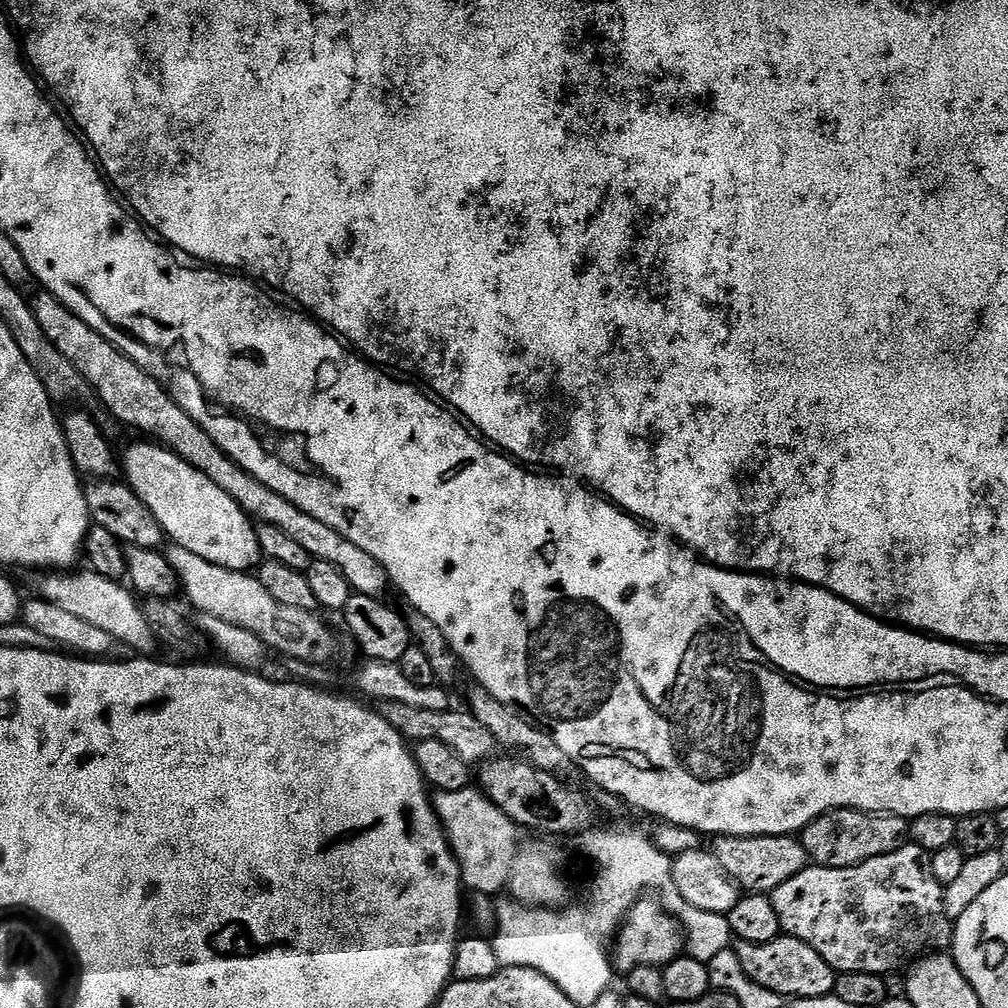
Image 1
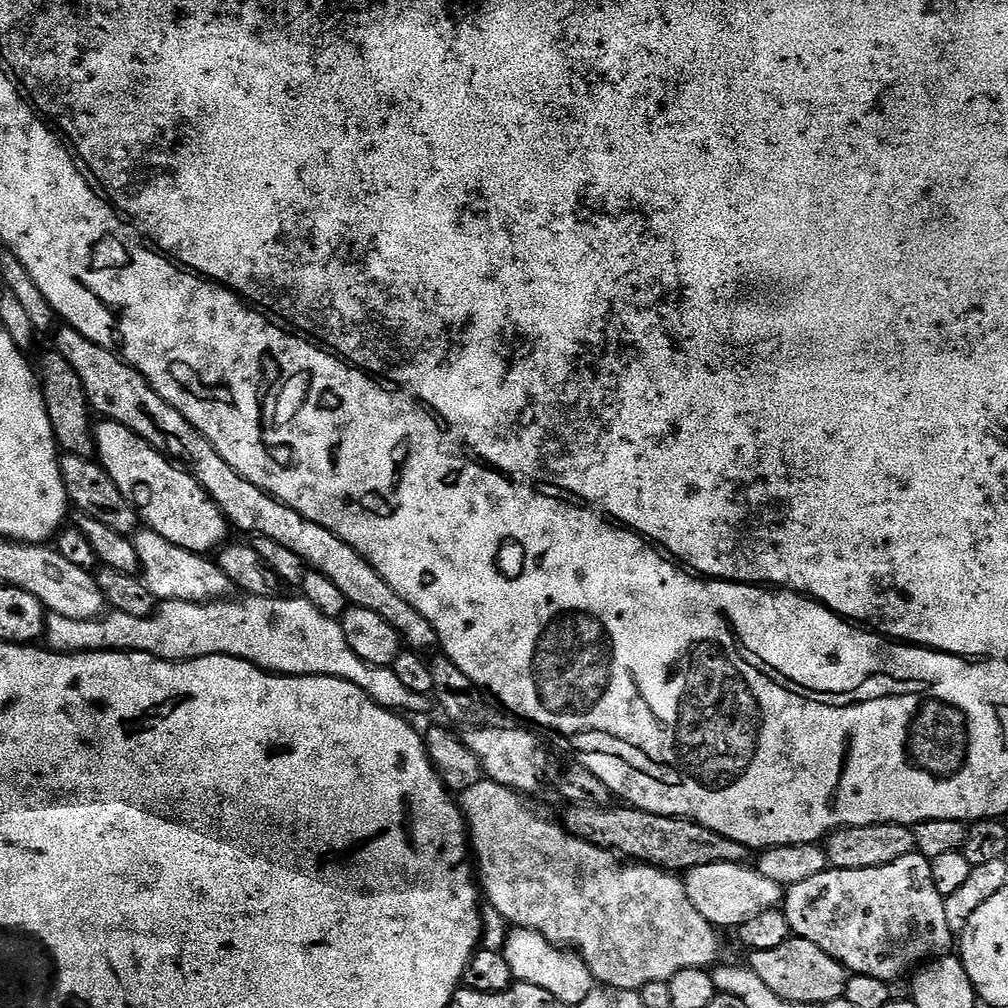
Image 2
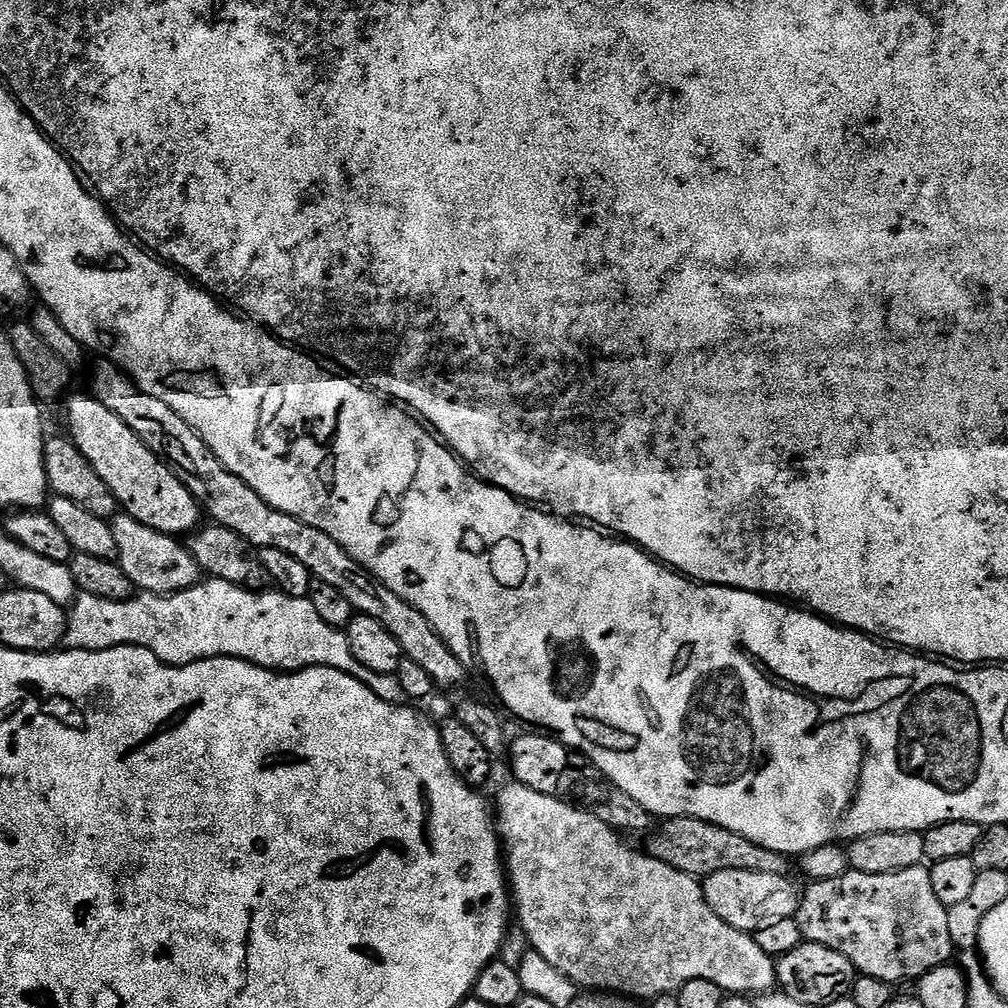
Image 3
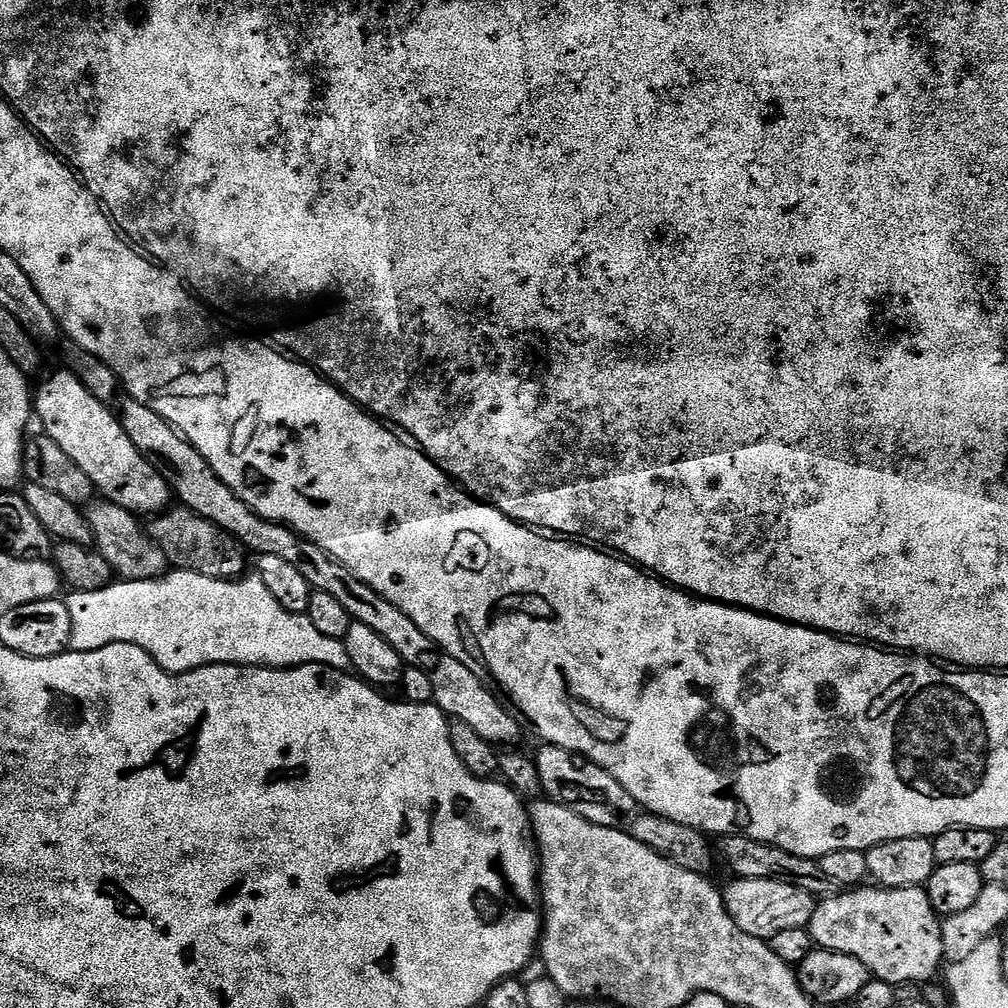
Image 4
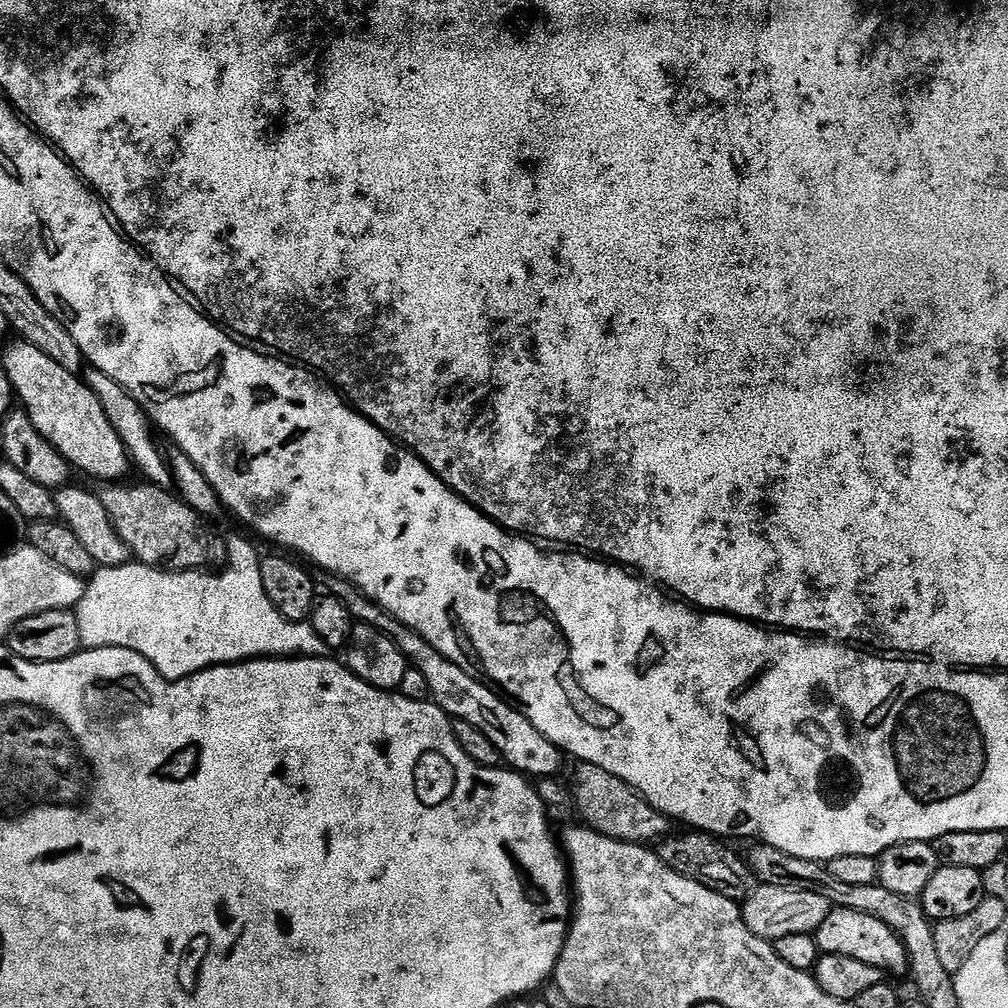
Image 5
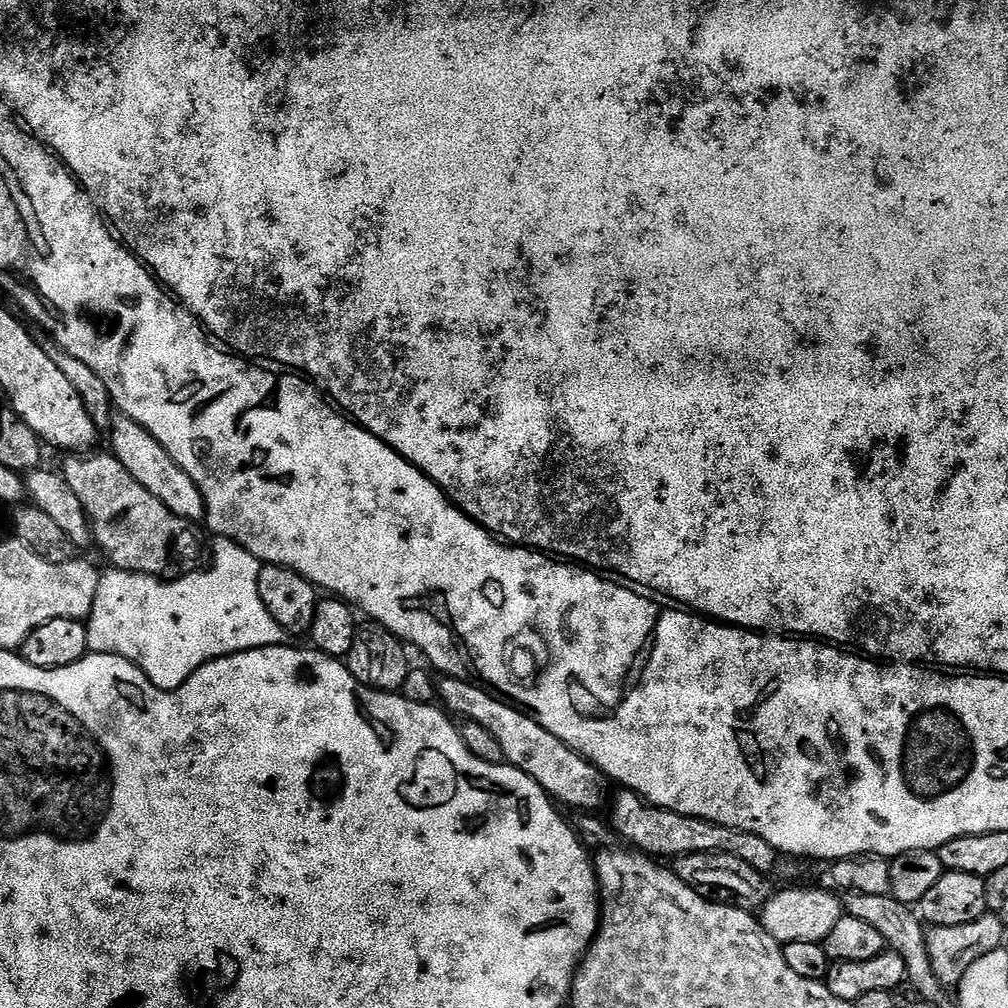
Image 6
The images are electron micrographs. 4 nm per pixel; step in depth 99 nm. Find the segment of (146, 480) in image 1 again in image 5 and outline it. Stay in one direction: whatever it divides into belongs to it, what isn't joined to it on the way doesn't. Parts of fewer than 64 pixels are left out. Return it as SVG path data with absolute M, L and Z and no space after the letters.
M15 342L4 352L2 366L6 370L8 380L12 383L12 391L22 403L30 422L51 444L68 459L73 469L85 472L100 482L120 482L130 472L130 461L126 446L122 446L122 438L110 426L110 418L106 418L106 410L102 410L102 402L98 402L87 384L77 373L58 366L54 358L42 354L38 346Z

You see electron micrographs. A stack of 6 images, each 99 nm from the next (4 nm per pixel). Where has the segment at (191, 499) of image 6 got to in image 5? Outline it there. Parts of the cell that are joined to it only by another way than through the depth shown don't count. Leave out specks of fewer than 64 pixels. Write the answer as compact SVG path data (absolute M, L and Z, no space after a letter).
M91 366L85 367L82 379L88 389L96 395L98 402L102 402L102 410L106 410L106 418L110 418L110 426L114 426L118 438L122 438L122 446L126 446L131 467L135 471L137 468L144 475L141 477L147 483L159 488L171 489L172 465L166 452L164 456L163 450L156 445L157 433L154 431L154 425L149 420L147 412L140 408L140 403L121 384L114 382L110 374L102 374L102 370Z

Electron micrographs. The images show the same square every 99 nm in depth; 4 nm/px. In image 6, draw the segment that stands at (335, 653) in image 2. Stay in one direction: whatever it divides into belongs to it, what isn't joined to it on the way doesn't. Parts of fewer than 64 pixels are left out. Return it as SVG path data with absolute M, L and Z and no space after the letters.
M215 537L210 544L210 560L212 556L213 568L209 572L197 570L189 572L179 578L172 578L165 582L163 579L154 576L143 576L137 572L123 572L120 568L112 568L101 575L98 582L98 594L94 594L94 606L90 610L86 621L88 626L88 651L89 653L97 652L98 654L114 654L126 658L132 664L136 664L150 678L150 682L156 687L161 688L164 692L173 692L178 690L192 677L202 666L206 666L211 660L221 660L223 656L233 656L239 652L249 652L255 648L278 648L285 643L286 634L274 618L270 618L270 610L262 606L262 598L258 594L258 574L261 570L261 563L254 558L242 546L235 544L230 538Z

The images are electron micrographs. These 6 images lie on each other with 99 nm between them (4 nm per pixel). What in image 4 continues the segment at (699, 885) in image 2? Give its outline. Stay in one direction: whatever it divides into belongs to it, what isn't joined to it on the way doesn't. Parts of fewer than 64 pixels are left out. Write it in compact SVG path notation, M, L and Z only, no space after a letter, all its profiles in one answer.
M739 878L731 882L733 884L722 892L730 918L734 918L738 930L765 942L782 930L807 928L818 903L817 897L811 896L806 890L798 890L798 886L790 886L786 882Z

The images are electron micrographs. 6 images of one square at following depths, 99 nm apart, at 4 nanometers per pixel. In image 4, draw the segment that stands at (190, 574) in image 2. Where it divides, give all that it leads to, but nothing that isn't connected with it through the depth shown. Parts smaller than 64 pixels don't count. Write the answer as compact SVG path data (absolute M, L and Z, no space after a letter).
M101 499L93 503L86 512L90 530L93 532L95 551L110 562L113 573L122 580L159 580L169 571L170 565L166 554L152 540L147 531L140 529L140 524L133 513L122 506L111 504Z

